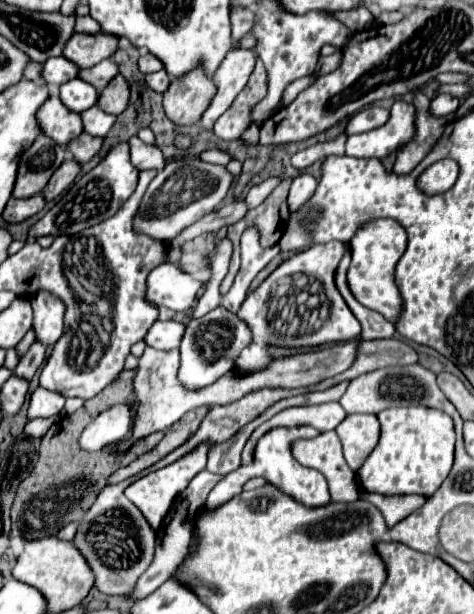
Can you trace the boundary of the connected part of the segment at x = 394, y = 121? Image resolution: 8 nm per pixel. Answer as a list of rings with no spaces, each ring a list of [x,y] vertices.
[[[397,100],[391,108],[391,116],[387,124],[347,138],[347,156],[383,158],[389,152],[395,152],[399,144],[413,138],[414,122],[415,107],[413,104]]]

